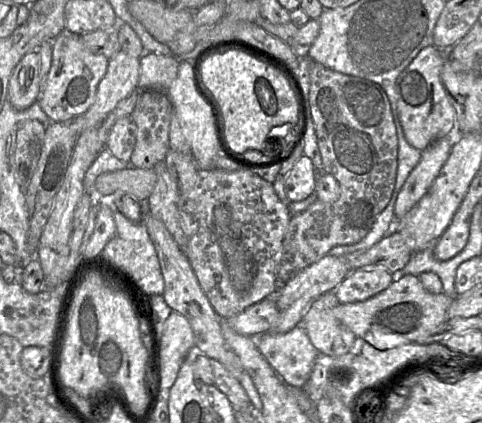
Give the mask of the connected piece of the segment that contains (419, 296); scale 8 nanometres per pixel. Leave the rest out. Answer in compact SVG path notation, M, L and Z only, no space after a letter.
M404 274L384 291L361 302L339 303L333 315L356 337L363 338L375 348L384 350L415 341L423 341L439 331L447 321L448 309L453 298L445 293L433 294L427 291L419 276Z

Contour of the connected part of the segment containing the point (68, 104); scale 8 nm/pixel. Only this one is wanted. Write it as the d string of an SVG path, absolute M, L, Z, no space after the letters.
M64 31L52 42L51 67L38 102L51 122L71 122L93 104L98 85L107 71L109 59L93 54L81 35Z

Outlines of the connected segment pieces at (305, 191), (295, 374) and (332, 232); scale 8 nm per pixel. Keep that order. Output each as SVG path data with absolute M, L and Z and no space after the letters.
M303 155L285 179L285 193L290 202L308 198L316 190L316 170L311 159Z
M297 325L292 330L283 334L265 333L259 337L250 338L255 338L255 344L258 350L285 384L299 388L302 388L306 384L313 370L315 359L319 352L312 345L302 325Z
M311 61L308 104L324 169L326 173L333 175L339 183L340 195L333 203L316 200L305 211L291 214L282 242L276 275L276 280L285 283L304 268L327 255L333 247L355 244L369 233L377 216L389 203L398 168L396 127L389 99L380 85L364 78L333 71Z

